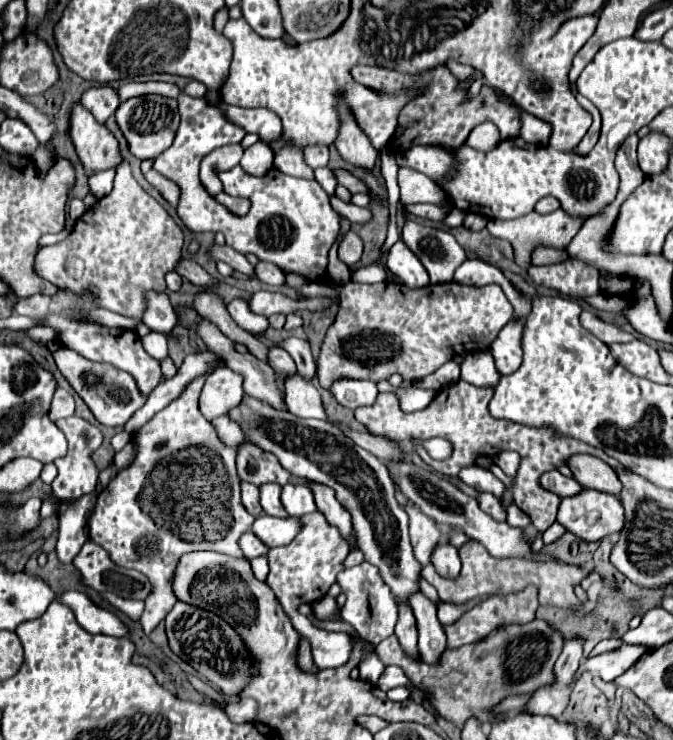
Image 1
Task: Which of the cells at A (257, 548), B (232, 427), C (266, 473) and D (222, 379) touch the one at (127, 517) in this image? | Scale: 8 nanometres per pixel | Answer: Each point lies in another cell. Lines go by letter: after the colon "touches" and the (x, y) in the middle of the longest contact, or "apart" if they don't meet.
A: touches (239, 545)
B: touches (219, 437)
C: touches (235, 466)
D: touches (198, 401)

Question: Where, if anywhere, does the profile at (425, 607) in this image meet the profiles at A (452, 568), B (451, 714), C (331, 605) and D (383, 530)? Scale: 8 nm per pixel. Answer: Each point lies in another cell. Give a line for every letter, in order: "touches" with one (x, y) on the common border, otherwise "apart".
A: apart
B: touches (432, 664)
C: apart
D: touches (411, 595)

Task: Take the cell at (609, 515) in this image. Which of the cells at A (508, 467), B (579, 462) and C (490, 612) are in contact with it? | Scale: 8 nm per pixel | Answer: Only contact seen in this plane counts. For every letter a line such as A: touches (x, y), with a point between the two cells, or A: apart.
A: apart
B: touches (601, 491)
C: apart

